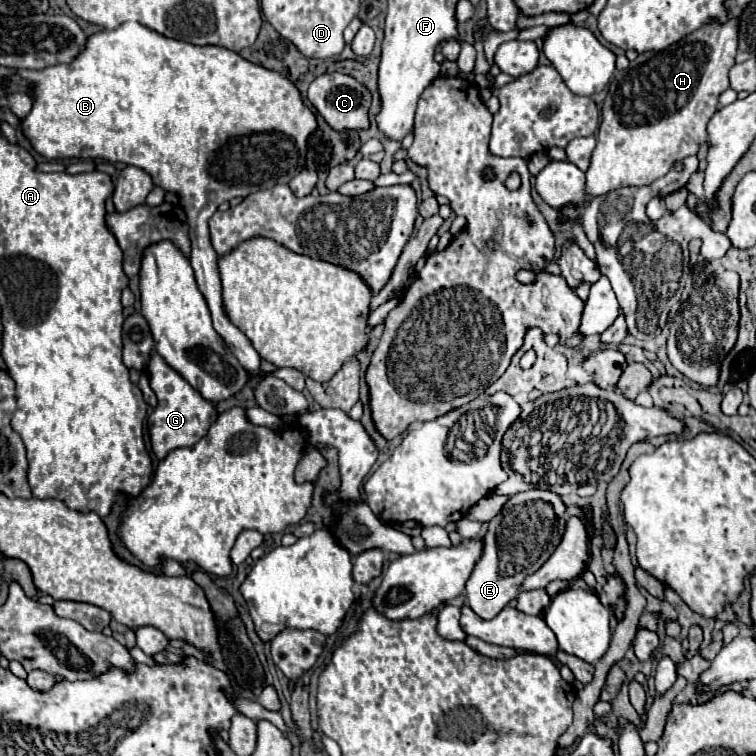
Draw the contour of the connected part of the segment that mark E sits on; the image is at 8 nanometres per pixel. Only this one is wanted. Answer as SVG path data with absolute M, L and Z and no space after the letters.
M528 490L510 496L502 512L490 520L484 536L484 552L466 582L468 606L480 618L496 618L496 614L518 596L526 576L536 572L560 544L564 524L568 520L562 498L548 490Z

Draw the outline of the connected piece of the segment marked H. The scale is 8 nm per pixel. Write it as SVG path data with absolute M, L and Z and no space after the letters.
M730 18L728 24L708 22L678 44L668 46L664 52L638 54L626 70L616 72L602 106L602 124L596 138L598 144L586 172L586 194L600 196L620 186L648 186L666 176L674 162L696 154L700 144L708 142L706 124L718 110L720 92L728 88L728 72L734 66L736 52L738 20Z

